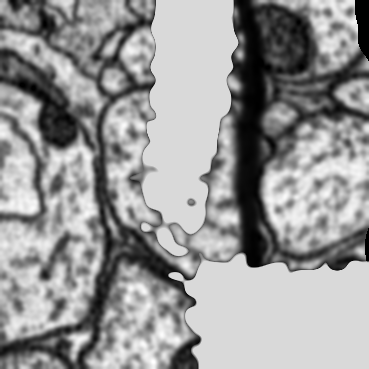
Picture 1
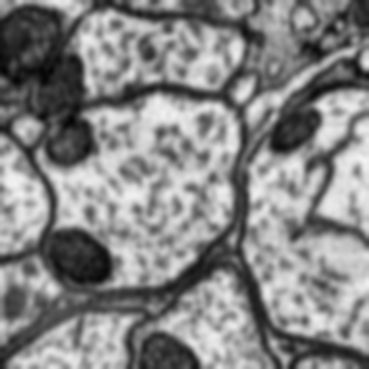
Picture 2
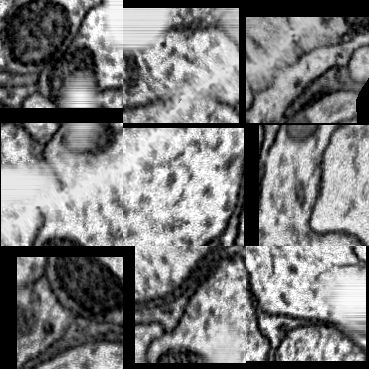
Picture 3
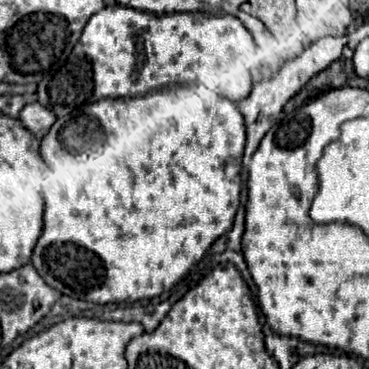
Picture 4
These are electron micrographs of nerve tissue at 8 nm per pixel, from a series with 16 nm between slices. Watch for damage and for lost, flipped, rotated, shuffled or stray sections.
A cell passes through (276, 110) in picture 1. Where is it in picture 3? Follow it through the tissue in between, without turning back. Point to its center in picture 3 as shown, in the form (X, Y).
(40, 127)

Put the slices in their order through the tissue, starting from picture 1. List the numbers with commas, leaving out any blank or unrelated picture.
1, 3, 4, 2

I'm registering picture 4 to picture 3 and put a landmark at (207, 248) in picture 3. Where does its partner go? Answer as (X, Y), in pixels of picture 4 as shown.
(200, 256)

